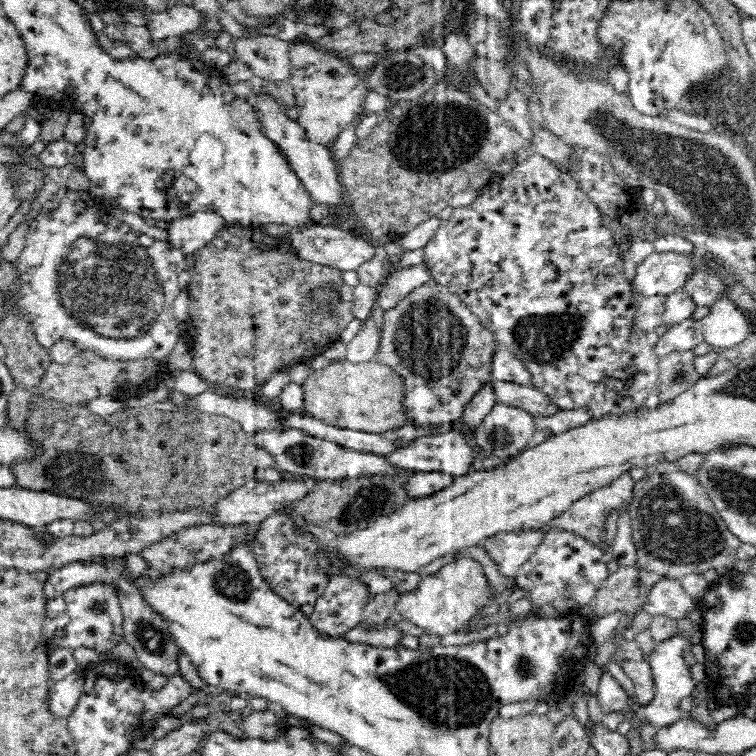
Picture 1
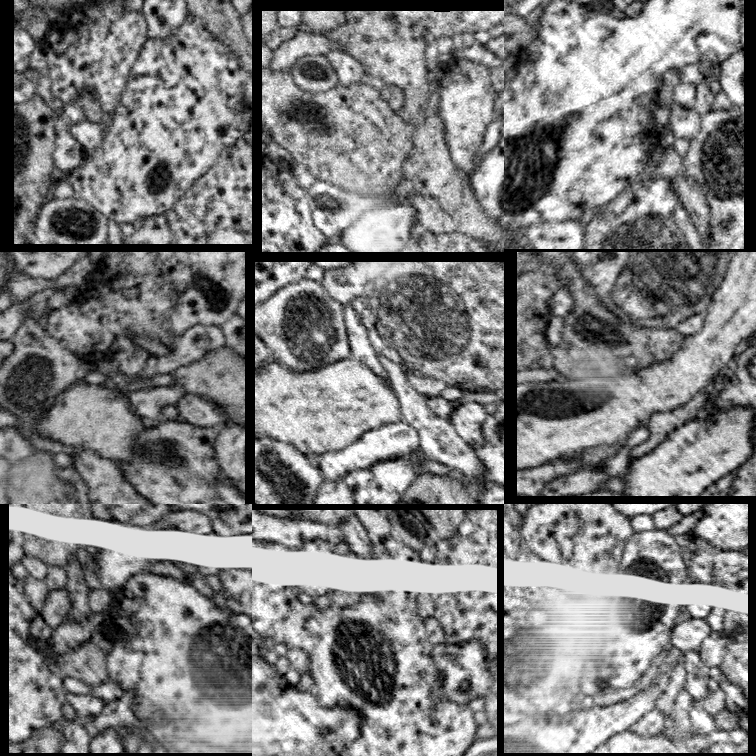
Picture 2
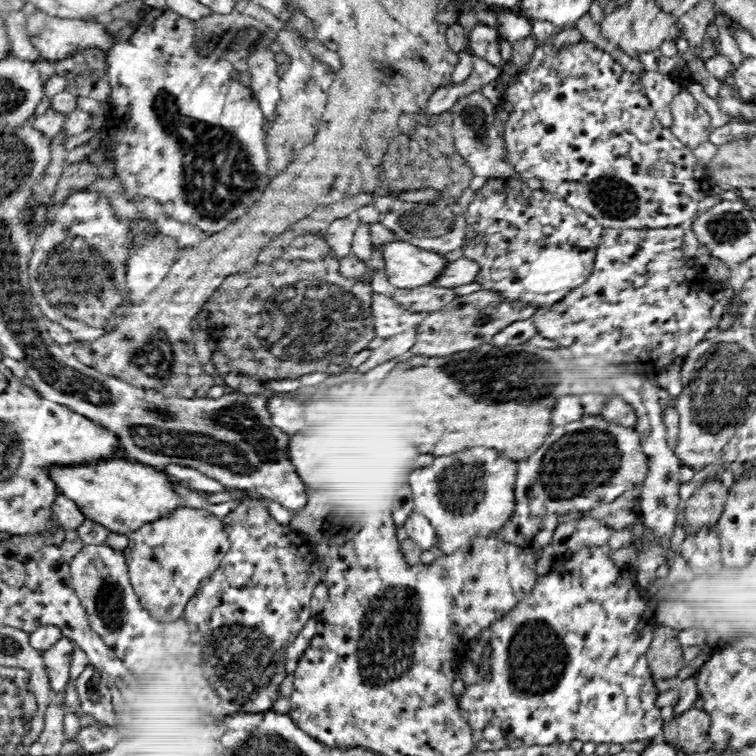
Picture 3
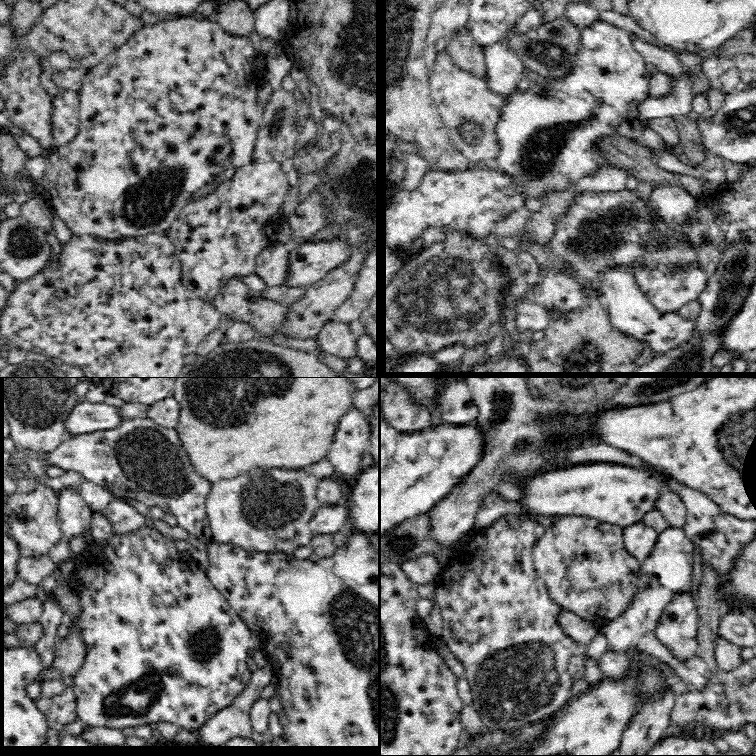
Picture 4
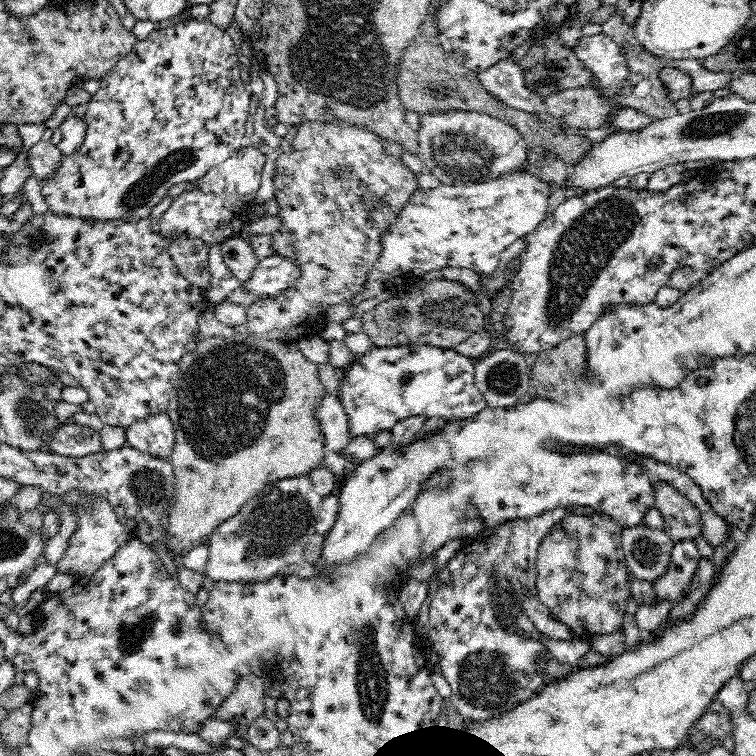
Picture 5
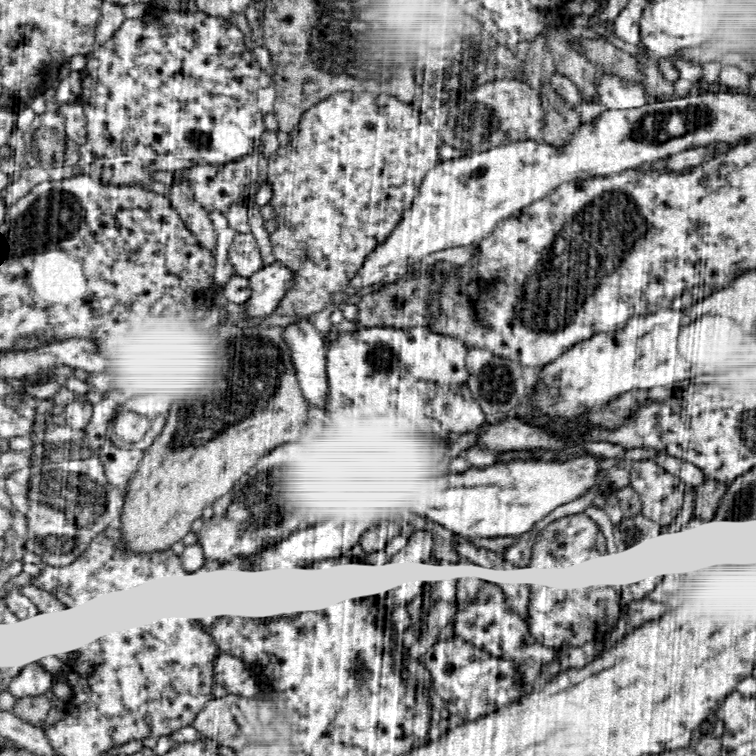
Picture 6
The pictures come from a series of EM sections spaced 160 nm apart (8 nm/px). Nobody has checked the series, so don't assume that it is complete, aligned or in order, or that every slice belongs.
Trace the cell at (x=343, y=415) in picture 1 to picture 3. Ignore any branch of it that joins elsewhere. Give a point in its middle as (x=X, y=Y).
(x=483, y=396)

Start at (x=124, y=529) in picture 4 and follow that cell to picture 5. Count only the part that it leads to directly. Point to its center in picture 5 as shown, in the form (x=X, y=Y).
(x=99, y=538)

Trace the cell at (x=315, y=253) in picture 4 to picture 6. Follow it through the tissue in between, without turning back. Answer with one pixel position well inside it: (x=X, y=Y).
(x=269, y=284)

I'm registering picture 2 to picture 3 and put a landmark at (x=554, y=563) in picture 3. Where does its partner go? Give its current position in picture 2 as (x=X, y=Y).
(x=195, y=577)

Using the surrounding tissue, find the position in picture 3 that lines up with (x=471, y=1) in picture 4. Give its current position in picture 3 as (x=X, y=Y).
(x=286, y=5)

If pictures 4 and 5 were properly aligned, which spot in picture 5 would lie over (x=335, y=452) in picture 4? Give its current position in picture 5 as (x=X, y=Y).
(x=335, y=459)

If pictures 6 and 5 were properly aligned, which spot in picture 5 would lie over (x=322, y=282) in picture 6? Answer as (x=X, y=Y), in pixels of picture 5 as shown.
(x=309, y=294)

